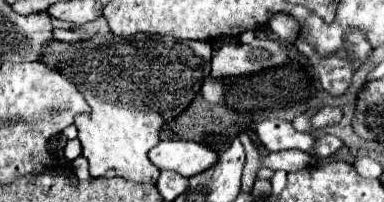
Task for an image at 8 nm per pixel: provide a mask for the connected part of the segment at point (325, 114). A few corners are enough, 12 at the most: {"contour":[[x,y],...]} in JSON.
{"contour":[[331,105],[319,109],[313,117],[317,129],[339,121],[343,117],[341,107]]}

